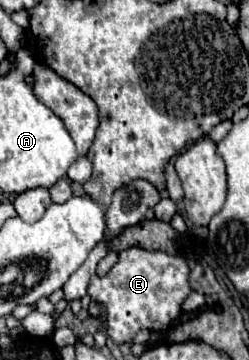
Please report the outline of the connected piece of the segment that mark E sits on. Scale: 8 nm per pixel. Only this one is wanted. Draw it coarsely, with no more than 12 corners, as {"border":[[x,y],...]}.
{"border":[[129,247],[87,295],[117,343],[163,331],[191,293],[179,255]]}

